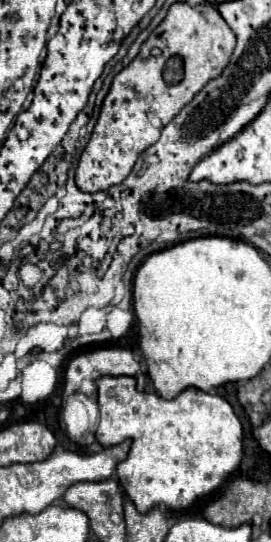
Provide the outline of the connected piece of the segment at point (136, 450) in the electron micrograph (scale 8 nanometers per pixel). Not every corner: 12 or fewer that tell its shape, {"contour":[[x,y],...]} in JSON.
{"contour":[[100,377],[136,417],[118,481],[140,513],[188,509],[242,461],[220,395],[166,401]]}

